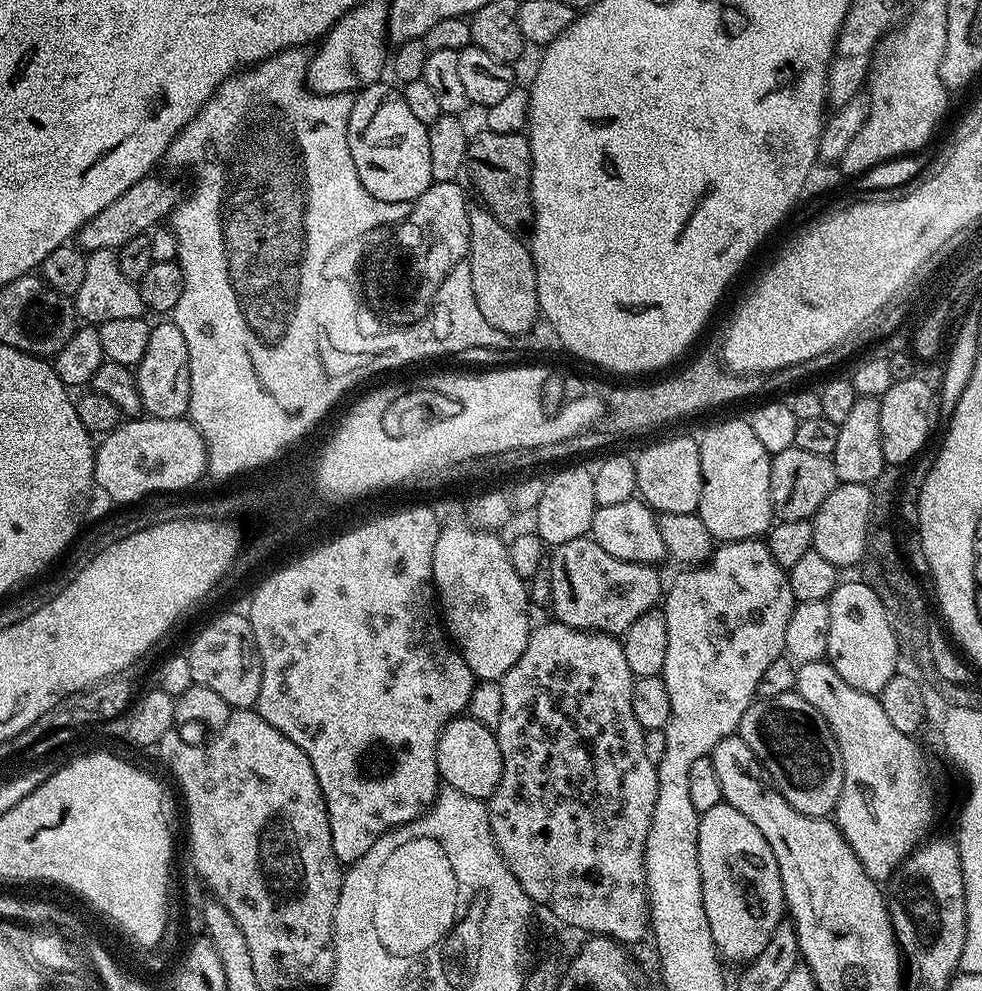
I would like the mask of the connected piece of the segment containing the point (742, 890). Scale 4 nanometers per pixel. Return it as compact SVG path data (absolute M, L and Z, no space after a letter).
M721 802L714 806L714 810L706 810L700 817L698 854L704 909L710 922L710 934L716 943L717 953L724 958L729 956L732 960L751 962L755 956L762 954L766 942L770 942L770 934L774 934L774 926L780 924L786 912L780 871L772 848L766 842L766 838L762 838L758 826L754 826L754 822L746 818L746 814L738 814L734 806Z

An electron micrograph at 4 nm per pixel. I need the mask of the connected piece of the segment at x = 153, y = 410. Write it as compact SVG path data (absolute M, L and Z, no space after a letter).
M174 322L151 325L152 333L146 342L146 350L134 375L138 394L144 403L144 412L158 420L179 420L188 416L190 402L190 358L186 350L186 338Z

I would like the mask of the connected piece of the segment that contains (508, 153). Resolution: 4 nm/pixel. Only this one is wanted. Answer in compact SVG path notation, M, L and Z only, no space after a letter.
M481 130L480 133L471 137L468 146L468 159L470 161L470 172L472 168L472 184L476 187L476 192L481 196L483 207L490 210L490 214L494 214L494 218L498 218L498 222L502 222L502 226L506 226L506 230L520 234L531 225L532 222L532 155L530 154L530 142L524 132L515 132L514 134L494 134L487 130Z

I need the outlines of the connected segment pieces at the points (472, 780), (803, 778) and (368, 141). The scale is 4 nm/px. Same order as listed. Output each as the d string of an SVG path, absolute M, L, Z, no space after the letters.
M461 714L451 720L440 733L436 761L441 781L470 798L487 802L491 800L494 790L498 790L502 778L502 750L496 741L496 733L482 721L471 720L468 714Z
M793 690L786 694L778 694L769 700L757 699L748 707L746 714L742 714L738 735L746 742L746 746L750 746L750 750L754 750L769 780L784 795L786 802L794 806L794 810L807 816L827 817L835 809L844 781L842 754L828 723L799 692Z
M384 83L369 84L355 93L348 119L350 158L354 158L354 166L358 170L362 186L366 186L366 190L375 200L408 206L434 182L430 170L428 125L418 122L418 118L414 118L414 113L406 107L403 95Z

